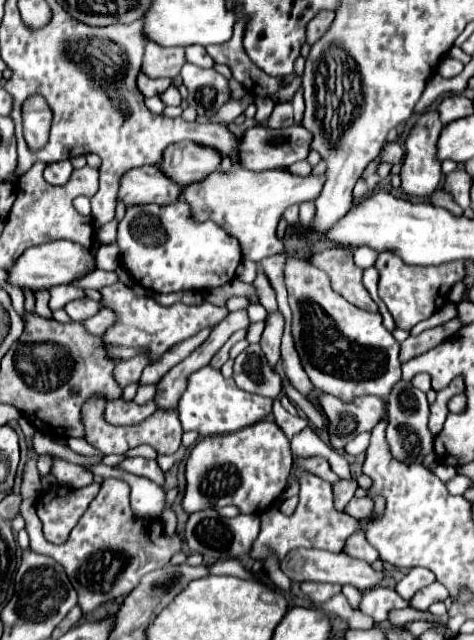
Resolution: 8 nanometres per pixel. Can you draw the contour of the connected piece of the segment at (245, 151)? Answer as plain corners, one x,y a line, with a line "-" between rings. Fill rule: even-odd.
255,125
243,133
239,139
239,165
249,171
267,171
267,169
283,169
295,161
303,161
309,155
311,133
301,125
291,125
287,129
271,129
267,125

